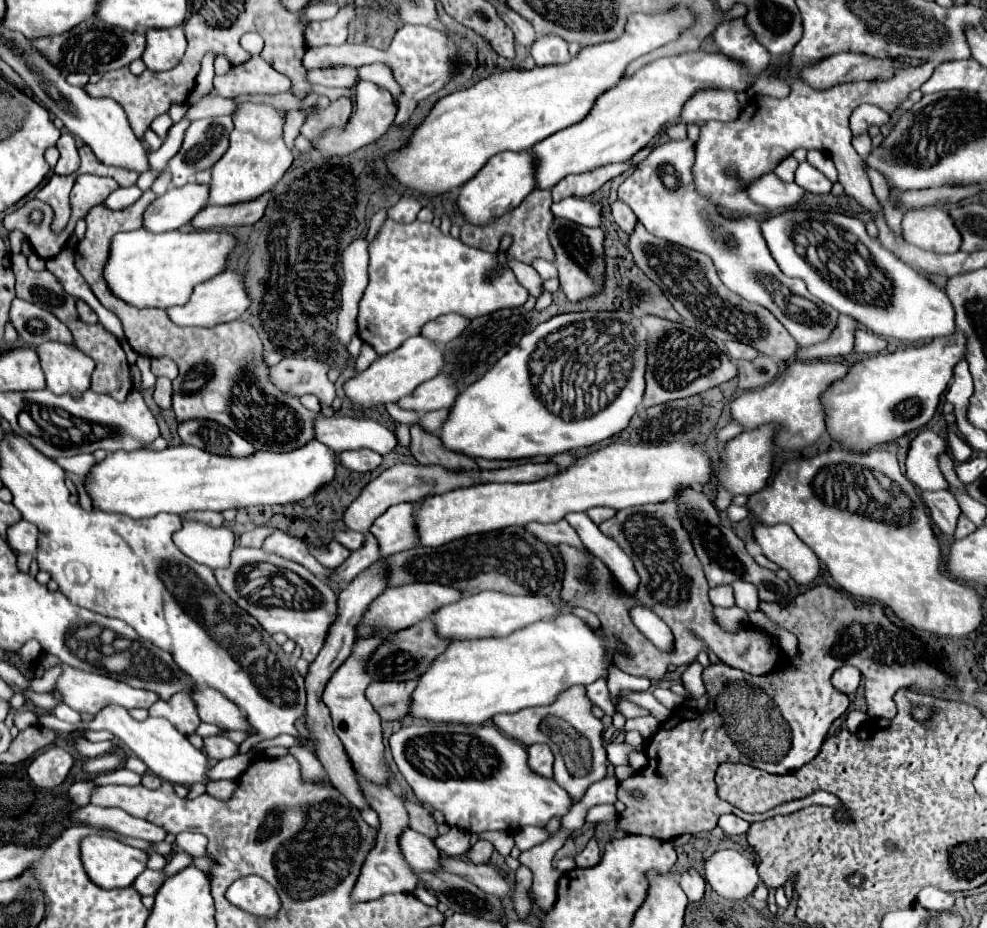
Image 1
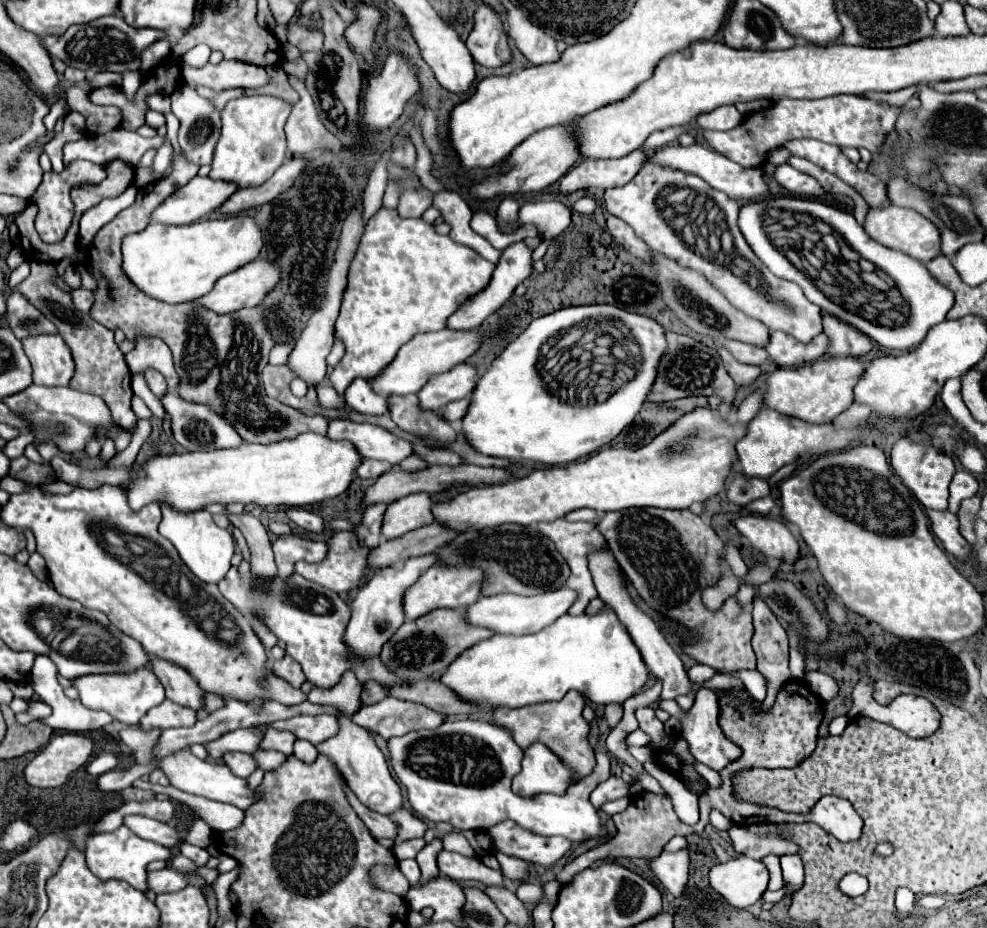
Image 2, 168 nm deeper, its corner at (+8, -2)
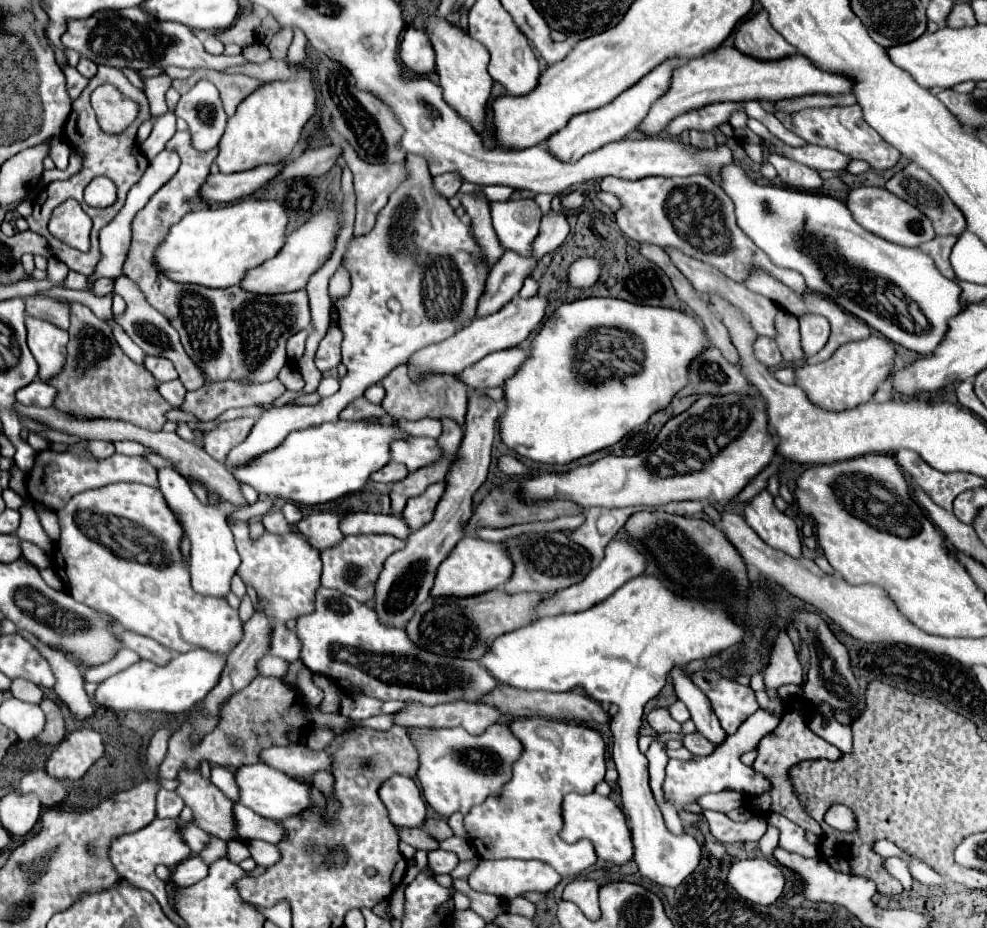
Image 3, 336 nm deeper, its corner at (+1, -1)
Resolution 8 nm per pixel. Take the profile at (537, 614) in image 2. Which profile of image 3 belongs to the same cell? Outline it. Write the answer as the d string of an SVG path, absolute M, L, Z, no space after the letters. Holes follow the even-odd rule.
M611 540L605 548L605 558L587 574L587 578L575 586L569 586L567 590L559 590L553 596L545 596L537 606L535 606L535 618L549 618L555 614L573 614L573 612L583 612L607 596L611 596L617 588L621 588L625 582L631 578L639 576L645 568L643 556L635 550L631 540Z

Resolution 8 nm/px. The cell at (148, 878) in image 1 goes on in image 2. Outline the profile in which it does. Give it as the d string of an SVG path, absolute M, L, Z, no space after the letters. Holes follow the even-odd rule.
M166 865L160 871L152 871L148 873L148 887L154 893L172 893L172 891L182 891L184 887L188 887L188 877L186 873L174 869L172 865Z

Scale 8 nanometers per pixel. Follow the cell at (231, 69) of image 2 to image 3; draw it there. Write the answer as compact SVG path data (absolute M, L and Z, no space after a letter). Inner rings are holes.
M139 6L125 10L101 10L87 20L71 20L67 32L61 36L65 48L79 52L89 58L97 66L113 66L113 68L131 68L143 70L149 66L167 68L181 66L189 70L209 68L215 72L223 72L227 68L247 64L245 56L211 56L205 52L203 44L195 38L195 34L177 22L161 22L143 12Z

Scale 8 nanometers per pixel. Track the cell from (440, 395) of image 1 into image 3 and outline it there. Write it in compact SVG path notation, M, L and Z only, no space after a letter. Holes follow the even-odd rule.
M521 348L493 352L479 360L475 366L463 370L463 374L459 374L459 380L471 390L503 386L503 382L515 374L515 370L523 364L525 358L527 354Z

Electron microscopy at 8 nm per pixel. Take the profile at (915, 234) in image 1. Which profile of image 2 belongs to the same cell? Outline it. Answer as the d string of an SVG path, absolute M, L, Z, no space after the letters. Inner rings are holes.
M888 205L888 207L870 207L864 219L864 231L878 243L890 249L900 249L902 253L928 263L928 259L934 259L940 255L940 231L936 231L934 223L924 219L920 213L898 207L898 205Z

